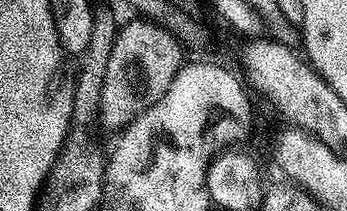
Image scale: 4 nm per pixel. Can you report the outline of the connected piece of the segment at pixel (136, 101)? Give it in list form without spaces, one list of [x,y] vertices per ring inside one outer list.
[[[132,17],[128,24],[121,26],[116,32],[114,49],[110,49],[110,61],[106,61],[106,81],[102,81],[102,101],[98,112],[98,123],[108,131],[119,133],[139,117],[150,105],[154,105],[170,89],[174,77],[186,62],[181,40],[173,35],[167,27],[153,23],[143,17]]]

